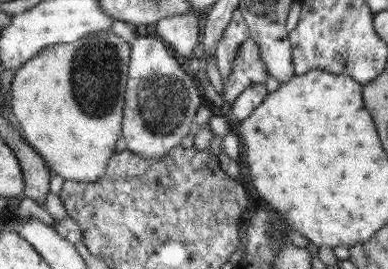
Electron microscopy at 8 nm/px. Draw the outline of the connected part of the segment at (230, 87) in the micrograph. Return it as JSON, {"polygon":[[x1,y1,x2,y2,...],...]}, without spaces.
{"polygon":[[248,38,242,47,238,47,238,55,234,59,234,67,230,77,222,79,224,91,220,95,230,104,246,89,250,84,262,83,265,85,269,73,265,63,260,57,259,45,252,38]]}

